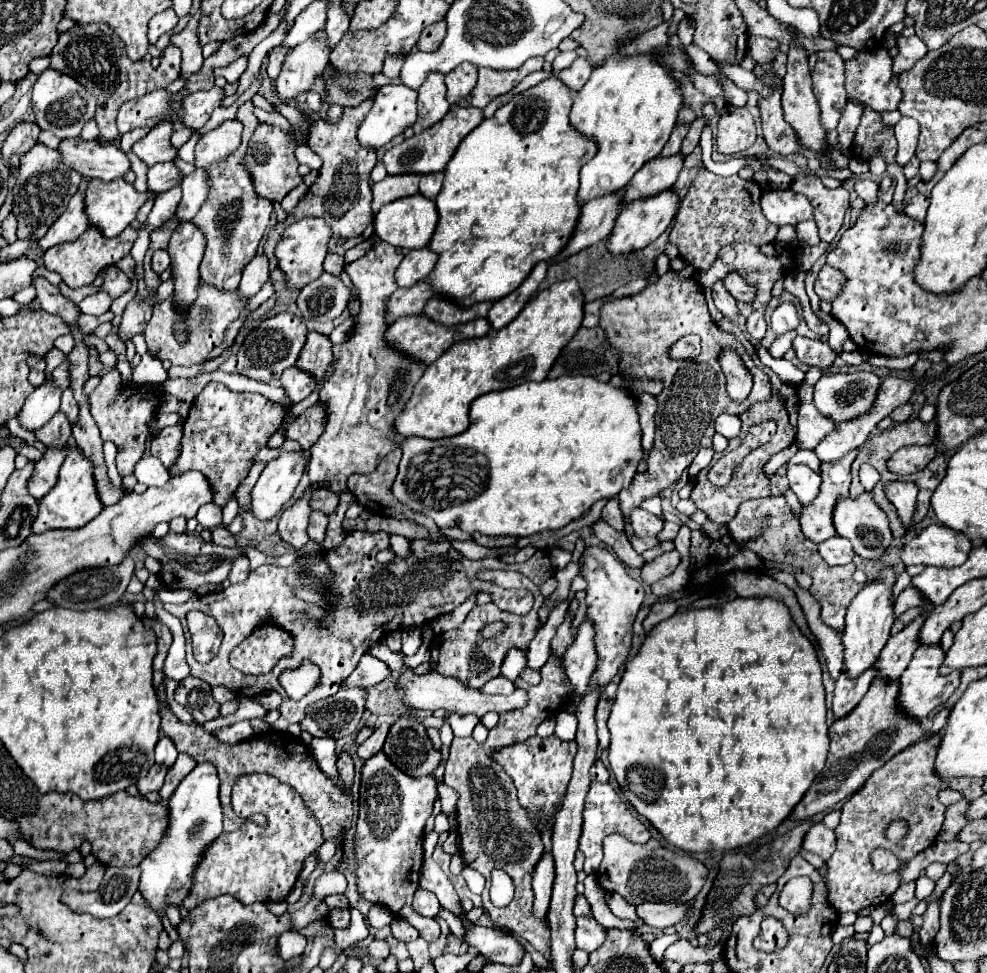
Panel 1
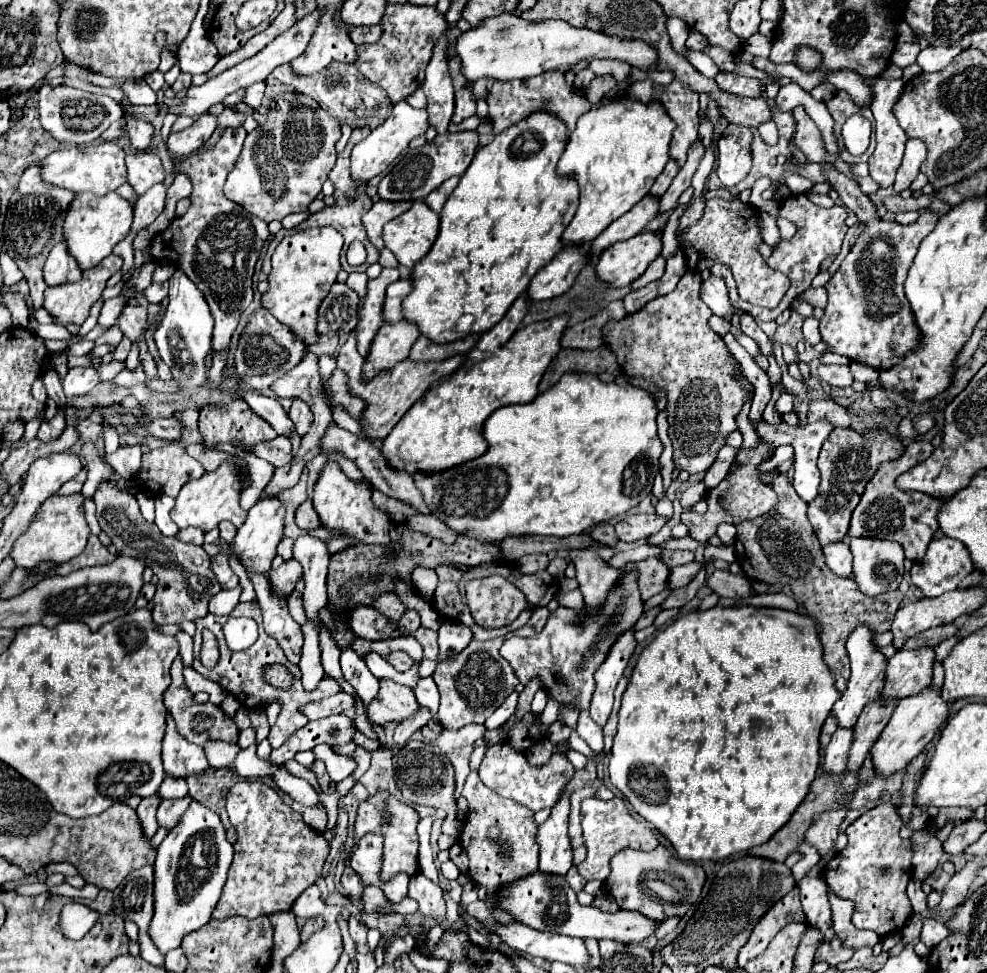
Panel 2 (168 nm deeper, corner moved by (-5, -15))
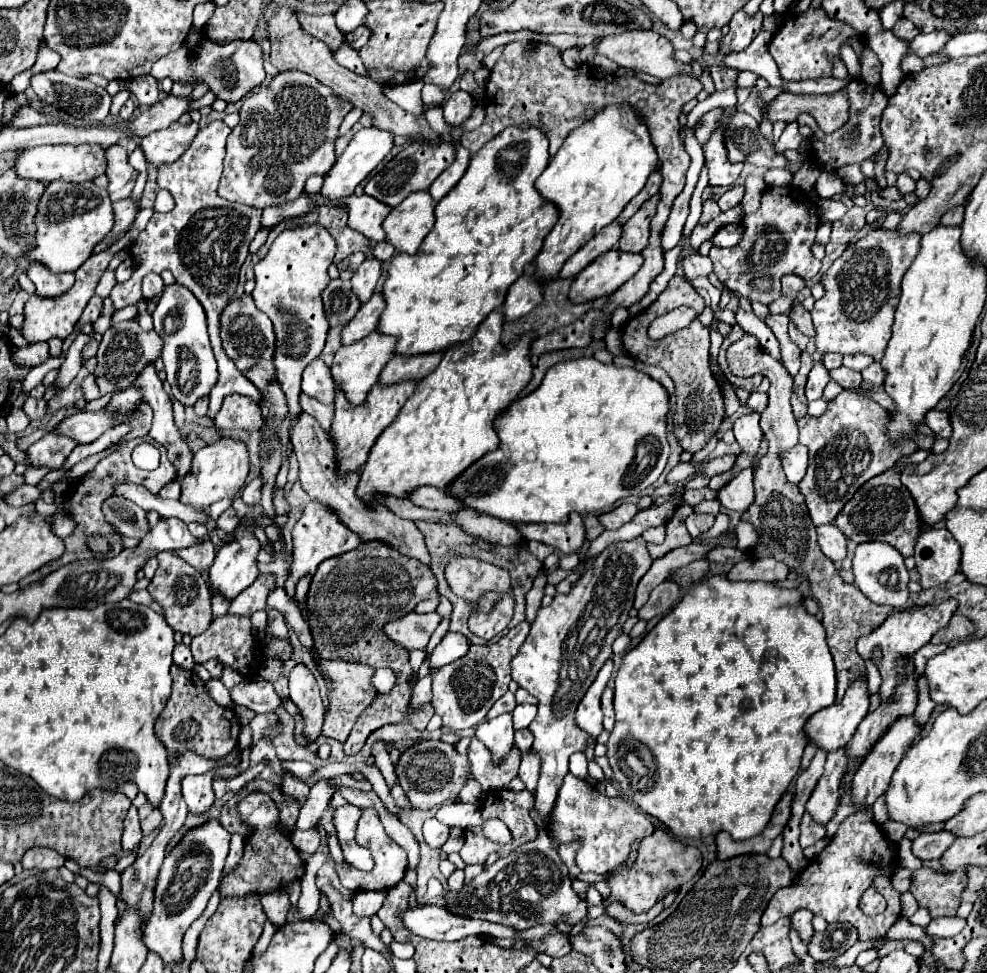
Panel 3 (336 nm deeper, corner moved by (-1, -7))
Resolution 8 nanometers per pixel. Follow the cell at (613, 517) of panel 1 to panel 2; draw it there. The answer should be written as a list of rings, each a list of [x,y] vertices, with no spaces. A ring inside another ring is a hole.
[[[599,523],[591,531],[591,537],[597,539],[597,541],[601,541],[601,543],[605,543],[605,545],[609,545],[609,547],[615,547],[619,543],[619,537],[617,537],[617,533],[615,533],[615,529],[613,529],[611,523]]]

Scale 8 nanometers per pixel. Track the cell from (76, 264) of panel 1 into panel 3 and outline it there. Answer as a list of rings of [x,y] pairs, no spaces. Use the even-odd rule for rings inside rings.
[[[141,209],[139,215],[137,215],[137,219],[133,221],[133,225],[129,227],[131,235],[129,235],[129,231],[127,231],[127,233],[125,233],[121,239],[117,239],[115,245],[111,245],[107,251],[97,253],[97,255],[91,255],[91,257],[89,257],[89,259],[77,269],[75,285],[73,285],[65,295],[61,295],[61,299],[37,299],[37,295],[33,295],[33,297],[25,303],[25,311],[23,311],[23,313],[25,313],[25,315],[23,315],[25,321],[23,321],[21,329],[19,329],[21,335],[23,335],[23,339],[25,339],[27,343],[49,341],[49,339],[53,339],[53,337],[57,337],[57,339],[61,339],[61,341],[67,339],[67,337],[73,333],[75,323],[79,321],[79,317],[81,317],[85,305],[87,305],[89,299],[93,297],[95,287],[97,287],[101,275],[105,273],[105,269],[107,269],[111,257],[113,257],[117,251],[124,249],[124,247],[129,247],[129,245],[135,241],[139,235],[139,231],[141,231],[143,227],[146,227],[147,221],[151,219],[151,215],[153,215],[153,211],[149,211],[149,209]]]

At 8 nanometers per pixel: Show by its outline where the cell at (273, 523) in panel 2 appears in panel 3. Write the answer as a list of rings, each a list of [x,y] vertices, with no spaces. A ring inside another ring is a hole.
[[[235,529],[235,537],[233,543],[217,551],[209,571],[209,591],[217,591],[227,601],[233,601],[257,579],[257,551],[261,547],[251,529]]]

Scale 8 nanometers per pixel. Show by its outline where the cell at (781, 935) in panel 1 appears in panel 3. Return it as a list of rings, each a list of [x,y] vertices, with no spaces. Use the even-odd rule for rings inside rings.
[[[855,811],[841,825],[831,843],[811,859],[811,863],[795,877],[795,883],[777,891],[765,909],[761,925],[771,925],[781,917],[791,917],[797,909],[809,909],[815,915],[821,915],[827,923],[845,921],[857,929],[859,941],[879,941],[885,939],[889,927],[901,917],[899,893],[891,887],[891,871],[897,863],[897,855],[893,843],[883,835],[879,825],[873,821],[873,815],[865,815],[865,811]],[[877,871],[885,871],[877,875]],[[875,887],[885,899],[887,909],[881,915],[867,917],[859,909],[859,899],[865,889]]]

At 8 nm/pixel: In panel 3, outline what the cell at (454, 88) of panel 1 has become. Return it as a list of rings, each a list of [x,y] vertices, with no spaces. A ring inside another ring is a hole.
[[[453,91],[443,103],[443,111],[445,111],[447,125],[459,127],[471,117],[473,97],[469,93],[465,93],[465,91]]]

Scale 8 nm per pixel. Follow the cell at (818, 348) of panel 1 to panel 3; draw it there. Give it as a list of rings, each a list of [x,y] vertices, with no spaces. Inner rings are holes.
[[[839,367],[839,369],[833,369],[829,371],[831,377],[843,387],[843,389],[855,389],[863,383],[863,377],[859,371],[853,371],[853,369],[847,369],[847,367]]]

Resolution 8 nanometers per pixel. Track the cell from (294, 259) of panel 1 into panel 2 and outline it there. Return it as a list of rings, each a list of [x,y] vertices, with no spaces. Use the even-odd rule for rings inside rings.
[[[315,227],[315,229],[297,231],[289,237],[285,237],[273,253],[273,269],[269,273],[269,291],[263,295],[263,307],[267,311],[271,311],[281,323],[285,323],[293,333],[297,333],[297,339],[303,339],[307,345],[317,339],[317,331],[315,331],[317,307],[321,305],[321,301],[329,293],[331,285],[335,283],[337,273],[341,271],[341,263],[339,263],[341,247],[343,247],[343,235],[337,229]]]

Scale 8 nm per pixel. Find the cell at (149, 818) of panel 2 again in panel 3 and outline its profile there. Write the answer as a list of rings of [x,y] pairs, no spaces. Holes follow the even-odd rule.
[[[131,807],[127,817],[125,817],[125,827],[123,827],[123,837],[121,837],[121,847],[123,851],[129,851],[141,841],[141,827],[139,827],[139,817],[137,817],[137,807]]]

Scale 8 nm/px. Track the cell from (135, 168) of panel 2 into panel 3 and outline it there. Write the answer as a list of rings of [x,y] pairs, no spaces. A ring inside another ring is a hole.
[[[113,145],[105,151],[105,157],[107,157],[105,175],[109,179],[107,191],[111,201],[127,199],[137,179],[137,171],[127,161],[127,151],[121,145]]]

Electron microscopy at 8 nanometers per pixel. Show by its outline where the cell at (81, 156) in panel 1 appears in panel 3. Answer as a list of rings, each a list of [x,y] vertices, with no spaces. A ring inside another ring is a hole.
[[[43,145],[33,149],[23,149],[13,165],[17,177],[21,179],[35,179],[43,183],[51,183],[55,179],[63,181],[91,181],[105,173],[105,149],[97,145],[81,145],[81,147],[69,147],[69,145]]]

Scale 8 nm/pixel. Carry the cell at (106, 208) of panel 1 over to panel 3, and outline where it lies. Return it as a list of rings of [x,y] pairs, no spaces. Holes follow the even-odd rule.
[[[51,181],[37,205],[35,243],[29,251],[29,261],[45,265],[53,273],[73,273],[91,257],[93,247],[111,231],[111,227],[113,209],[105,189],[99,189],[93,181]]]

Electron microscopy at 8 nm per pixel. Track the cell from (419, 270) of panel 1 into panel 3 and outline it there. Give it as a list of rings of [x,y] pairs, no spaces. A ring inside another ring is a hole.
[[[375,293],[367,303],[363,303],[361,309],[357,311],[357,315],[343,327],[341,345],[357,343],[363,337],[367,337],[369,333],[373,333],[375,325],[377,325],[377,315],[381,313],[381,307],[385,307],[381,303],[381,293]]]

